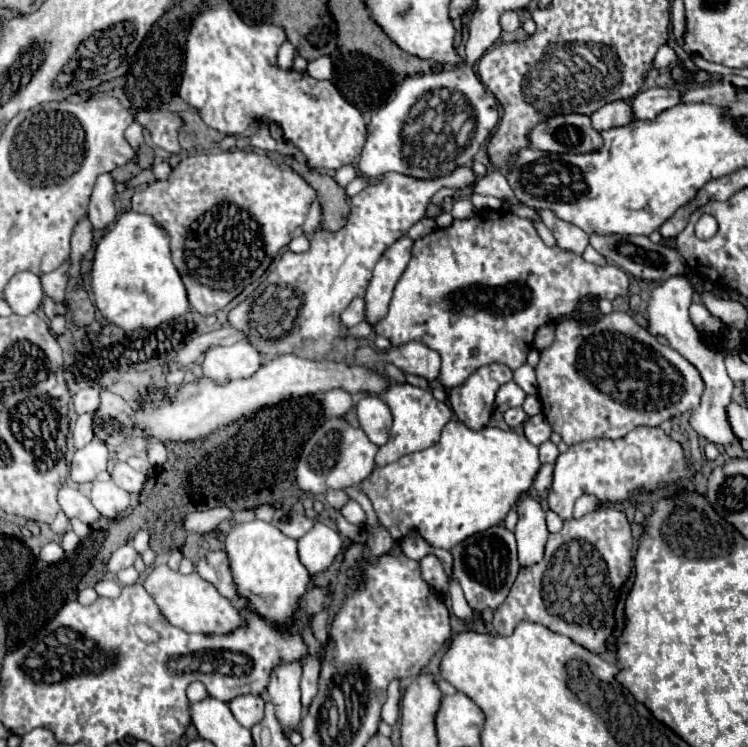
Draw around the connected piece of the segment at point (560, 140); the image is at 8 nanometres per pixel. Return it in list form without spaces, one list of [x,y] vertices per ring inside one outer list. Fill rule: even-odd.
[[[552,116],[530,132],[530,146],[556,154],[590,154],[600,150],[602,136],[592,128],[590,116]]]

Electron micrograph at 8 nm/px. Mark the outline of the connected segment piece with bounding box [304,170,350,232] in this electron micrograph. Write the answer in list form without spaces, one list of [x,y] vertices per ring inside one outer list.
[[[306,170],[306,182],[316,190],[318,200],[322,204],[324,228],[330,232],[340,230],[350,216],[350,202],[346,198],[346,190],[328,174],[318,174],[316,170]]]

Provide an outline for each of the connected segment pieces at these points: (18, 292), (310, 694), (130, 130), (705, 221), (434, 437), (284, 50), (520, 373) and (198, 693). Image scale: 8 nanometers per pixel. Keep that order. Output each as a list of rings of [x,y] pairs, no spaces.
[[[18,272],[6,286],[6,302],[12,306],[14,314],[26,316],[40,308],[44,300],[44,290],[40,278],[32,272]]]
[[[306,656],[304,660],[304,666],[302,666],[302,682],[300,682],[300,688],[302,688],[302,706],[308,708],[314,700],[314,696],[318,694],[318,672],[320,672],[320,660],[312,658],[312,656]]]
[[[132,122],[128,128],[126,128],[126,140],[134,146],[134,150],[138,150],[138,146],[144,142],[144,128],[136,122]]]
[[[702,214],[700,220],[696,222],[696,236],[702,240],[712,238],[716,234],[716,230],[718,230],[718,224],[710,214]]]
[[[392,384],[384,394],[380,394],[380,398],[386,400],[386,404],[390,406],[392,416],[394,416],[394,424],[392,424],[388,442],[384,446],[380,446],[380,450],[376,454],[376,466],[390,464],[404,454],[434,446],[440,440],[442,428],[452,418],[452,410],[446,402],[436,400],[430,390],[424,390],[424,388],[418,388],[412,384]]]
[[[292,42],[282,44],[282,48],[278,52],[278,66],[280,68],[290,68],[296,56],[298,56],[298,50],[296,50],[296,46]]]
[[[524,364],[514,370],[514,382],[526,392],[526,394],[536,394],[536,372],[530,364]]]
[[[192,682],[190,686],[188,686],[188,698],[194,702],[194,700],[202,700],[202,698],[206,698],[208,696],[208,692],[206,692],[206,686],[202,684],[202,682]]]

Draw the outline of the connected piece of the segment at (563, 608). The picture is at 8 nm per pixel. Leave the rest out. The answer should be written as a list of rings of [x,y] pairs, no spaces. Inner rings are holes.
[[[602,504],[594,512],[588,512],[582,518],[570,518],[564,522],[564,528],[556,534],[548,536],[546,552],[542,562],[524,566],[518,572],[514,586],[510,588],[508,598],[496,608],[494,612],[494,630],[498,634],[510,634],[520,620],[538,622],[550,628],[556,634],[568,636],[576,644],[584,646],[590,652],[604,652],[606,638],[612,634],[614,628],[614,608],[618,600],[620,586],[630,576],[632,568],[632,532],[630,522],[622,510],[614,504]]]

